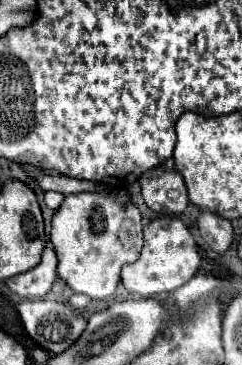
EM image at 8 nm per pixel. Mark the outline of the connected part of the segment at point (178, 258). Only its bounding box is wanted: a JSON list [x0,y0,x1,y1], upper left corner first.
[121,217,201,297]

